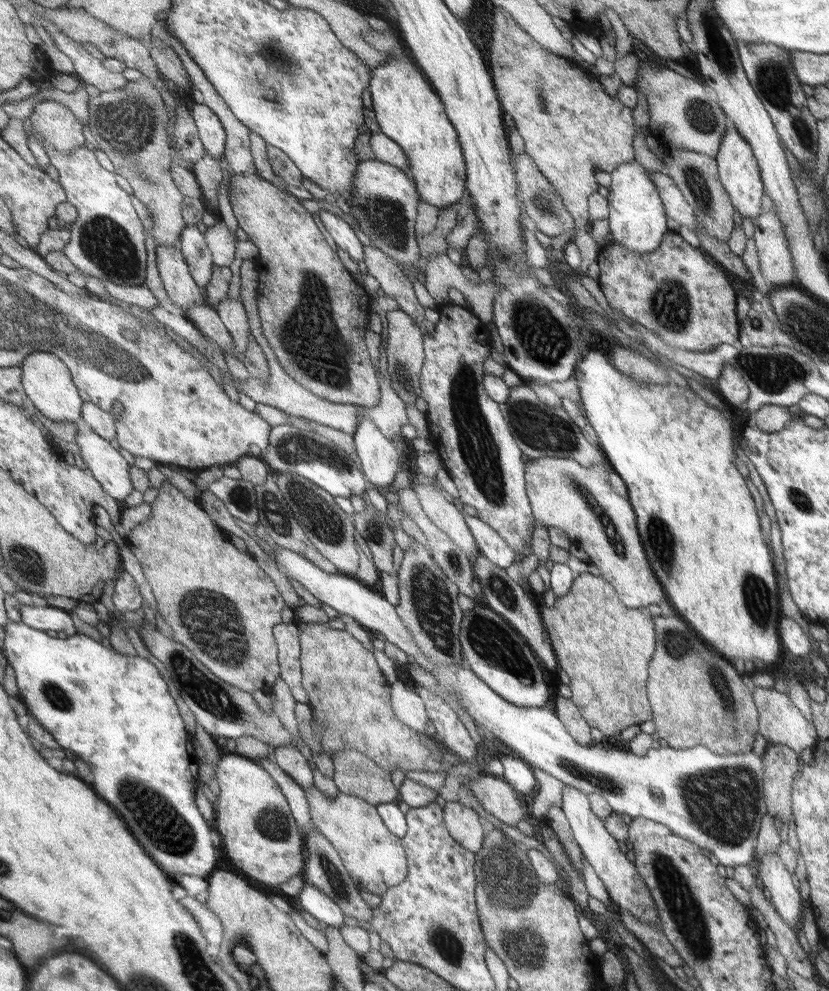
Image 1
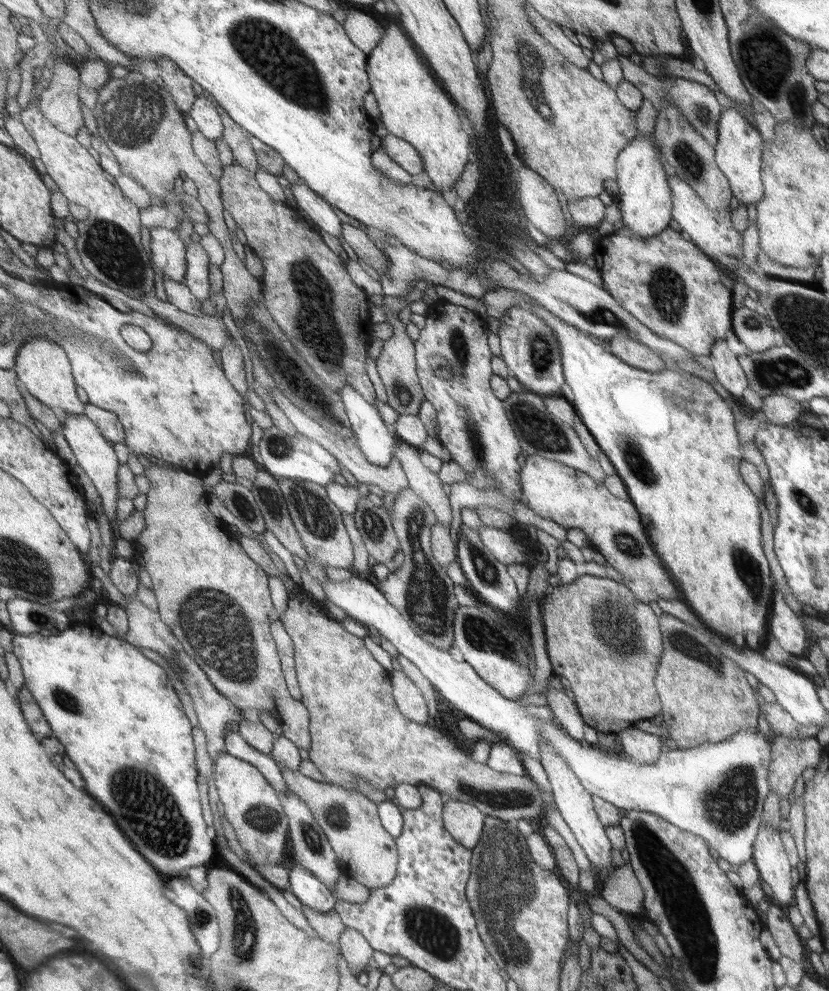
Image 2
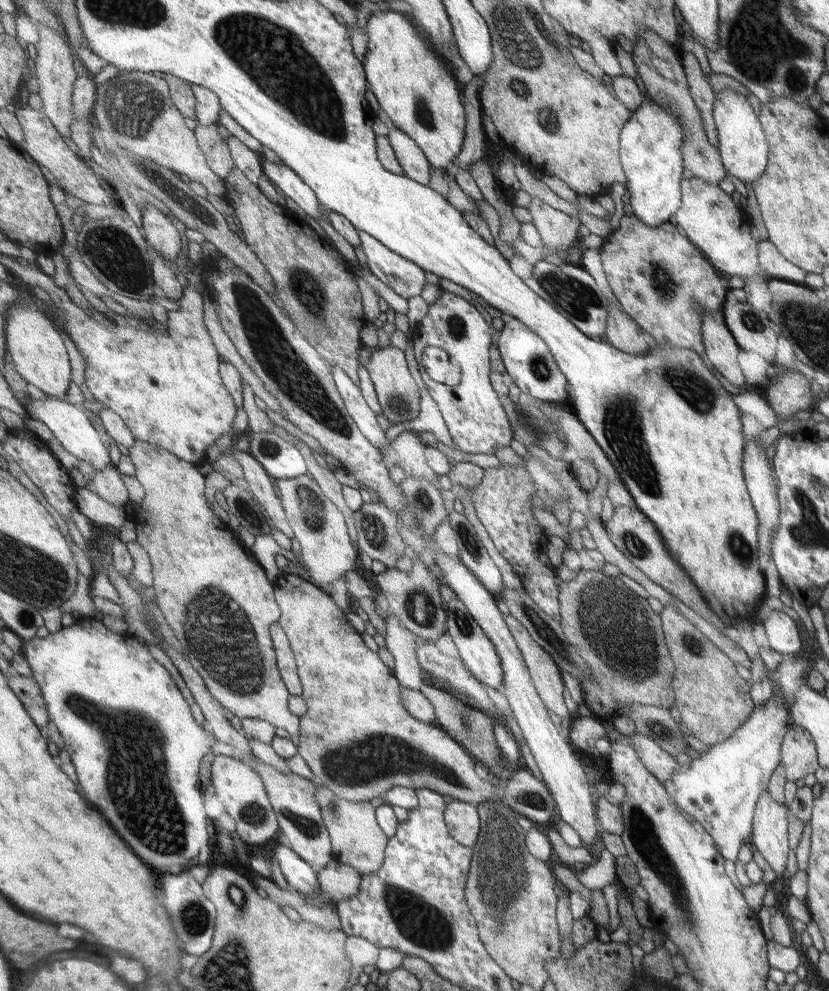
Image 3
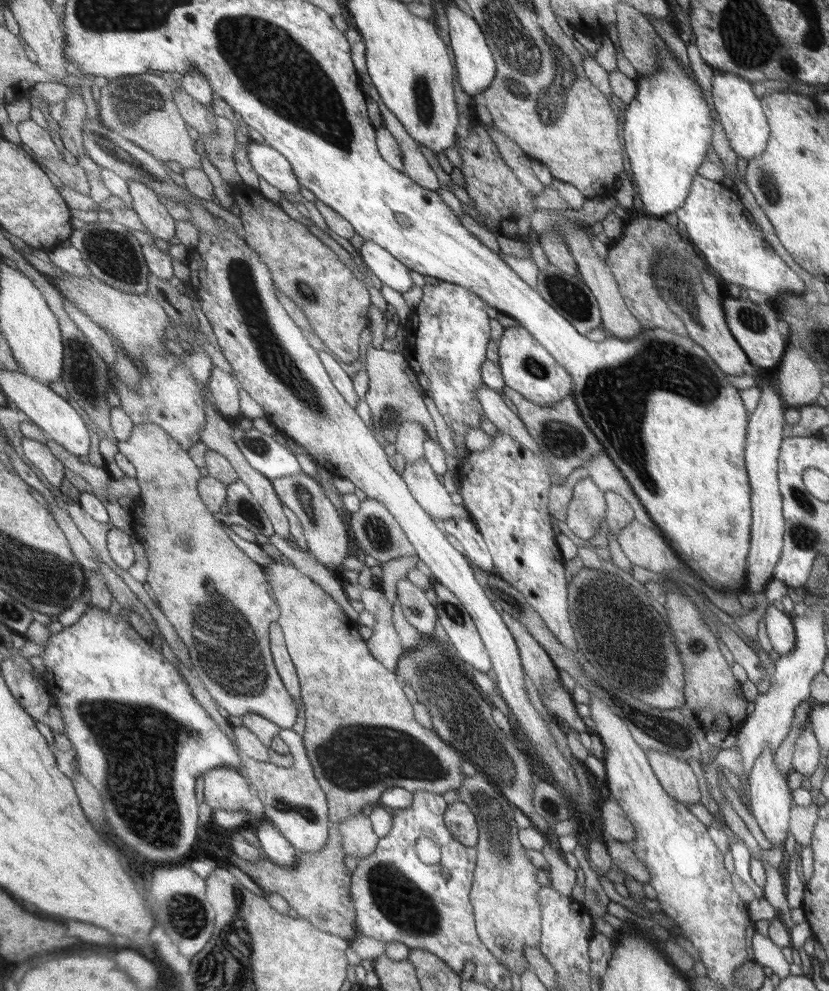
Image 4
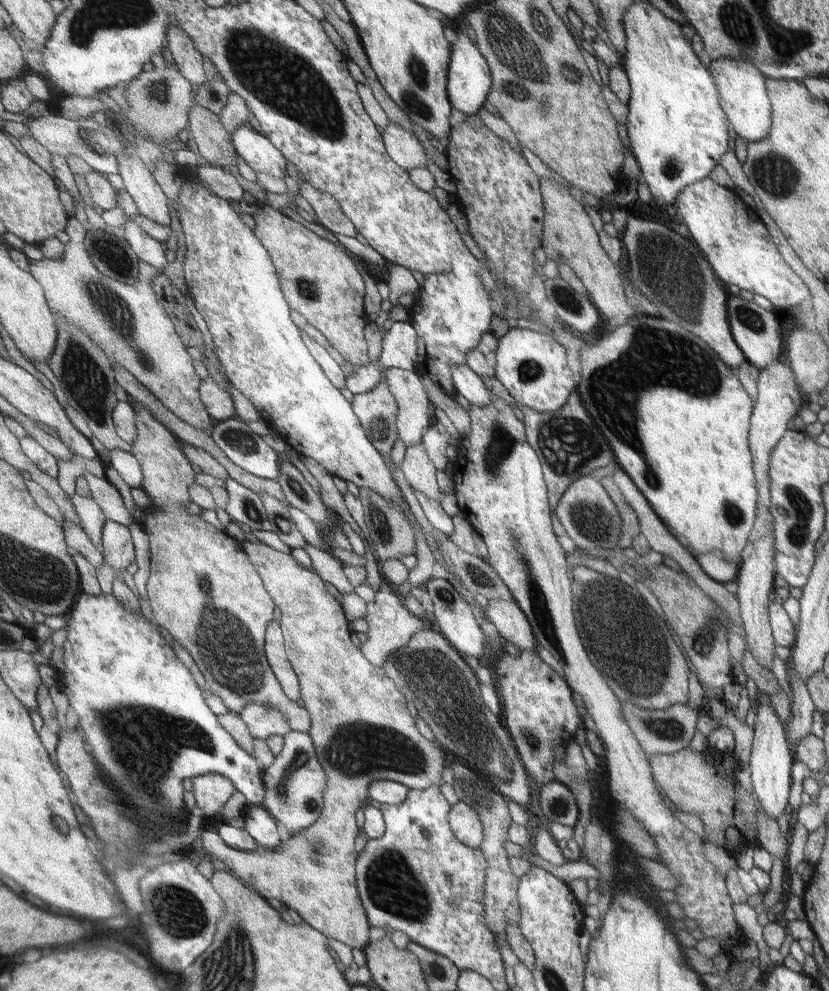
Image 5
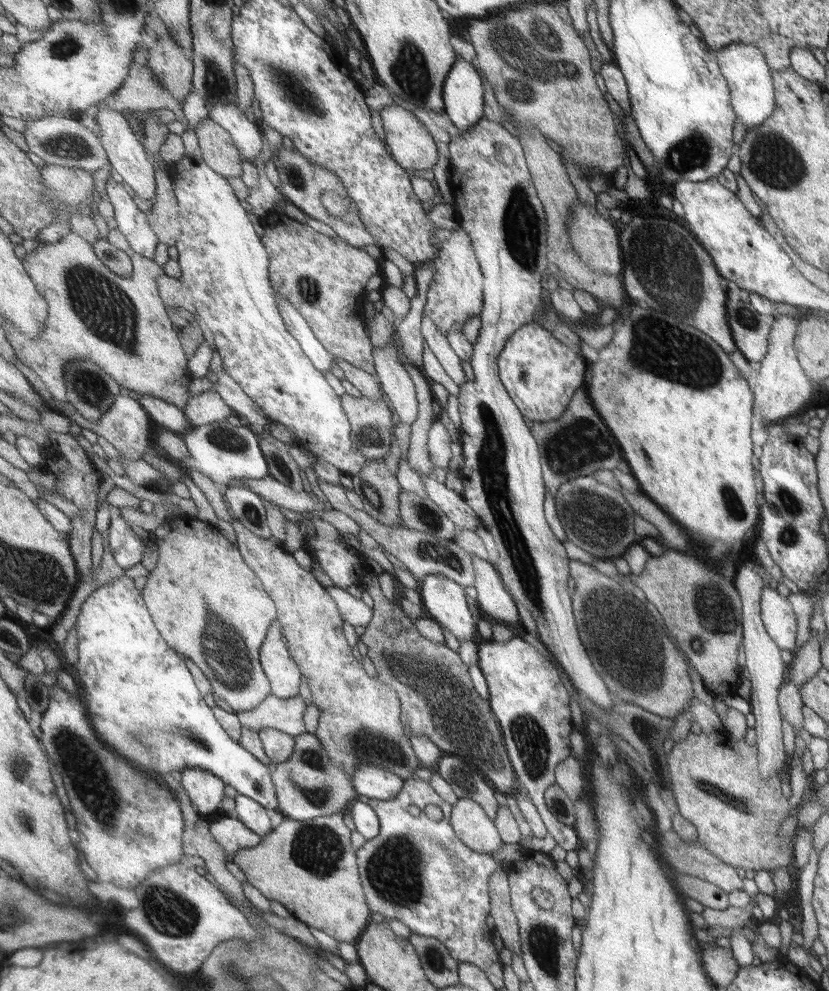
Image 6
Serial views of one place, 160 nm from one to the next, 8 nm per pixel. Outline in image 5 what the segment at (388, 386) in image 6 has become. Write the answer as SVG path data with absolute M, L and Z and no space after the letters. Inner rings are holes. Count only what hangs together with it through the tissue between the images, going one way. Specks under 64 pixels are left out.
M388 368L386 370L386 382L395 394L397 405L399 405L398 430L401 442L404 442L406 447L423 442L424 435L434 423L434 418L432 416L431 398L424 387L421 374L415 370Z

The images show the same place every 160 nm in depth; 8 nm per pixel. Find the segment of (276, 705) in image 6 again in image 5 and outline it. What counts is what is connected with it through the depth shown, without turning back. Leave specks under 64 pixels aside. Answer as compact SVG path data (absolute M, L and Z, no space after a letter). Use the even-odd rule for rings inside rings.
M251 703L240 712L242 719L248 724L251 734L256 739L266 740L271 735L287 736L293 731L289 719L281 709L273 705Z

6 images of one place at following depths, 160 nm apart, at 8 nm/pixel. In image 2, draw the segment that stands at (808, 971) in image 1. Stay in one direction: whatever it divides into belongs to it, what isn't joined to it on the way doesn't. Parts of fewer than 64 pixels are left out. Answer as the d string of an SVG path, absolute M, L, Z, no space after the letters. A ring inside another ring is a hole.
M770 902L764 917L766 918L766 928L779 948L780 954L801 964L803 946L785 912Z

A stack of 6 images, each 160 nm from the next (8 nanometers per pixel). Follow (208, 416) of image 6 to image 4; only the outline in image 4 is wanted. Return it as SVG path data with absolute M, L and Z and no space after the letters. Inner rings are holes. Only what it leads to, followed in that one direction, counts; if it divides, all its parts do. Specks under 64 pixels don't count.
M213 367L208 388L221 415L234 417L241 413L239 385L231 373Z

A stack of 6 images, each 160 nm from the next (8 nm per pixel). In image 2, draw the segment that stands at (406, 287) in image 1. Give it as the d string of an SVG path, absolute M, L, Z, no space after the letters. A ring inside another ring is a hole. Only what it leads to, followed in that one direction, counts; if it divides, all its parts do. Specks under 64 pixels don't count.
M342 224L342 236L344 240L352 247L354 252L365 263L376 269L381 276L386 274L387 259L382 250L379 250L375 243L360 228L351 224Z

